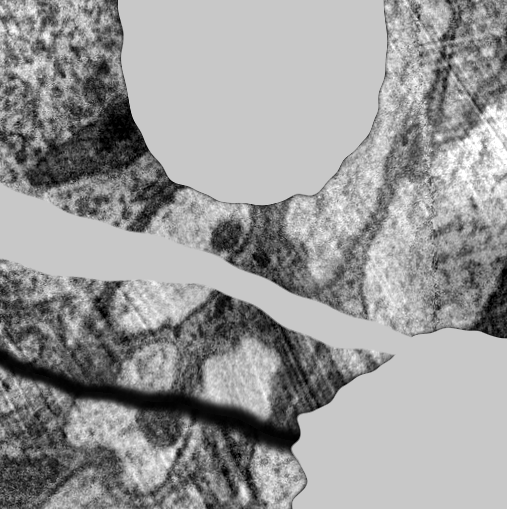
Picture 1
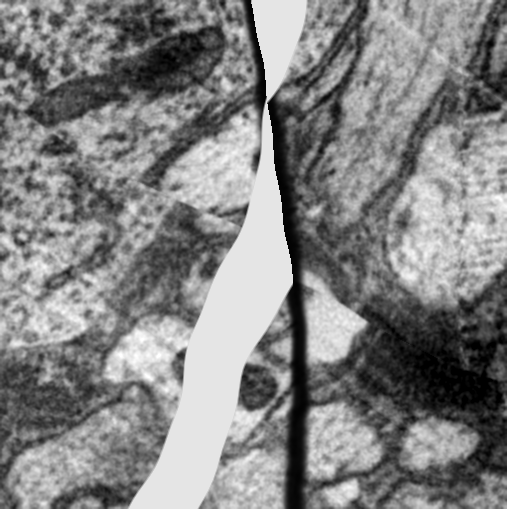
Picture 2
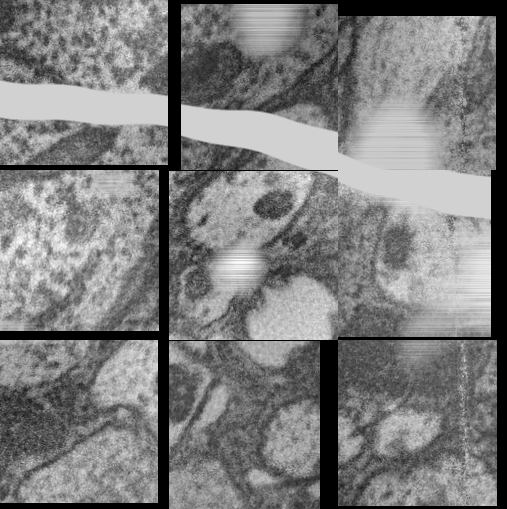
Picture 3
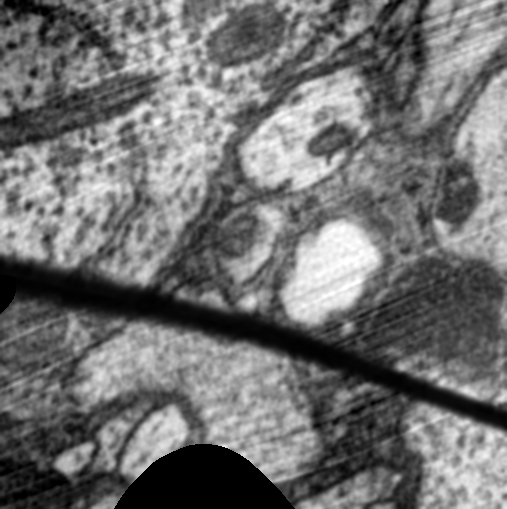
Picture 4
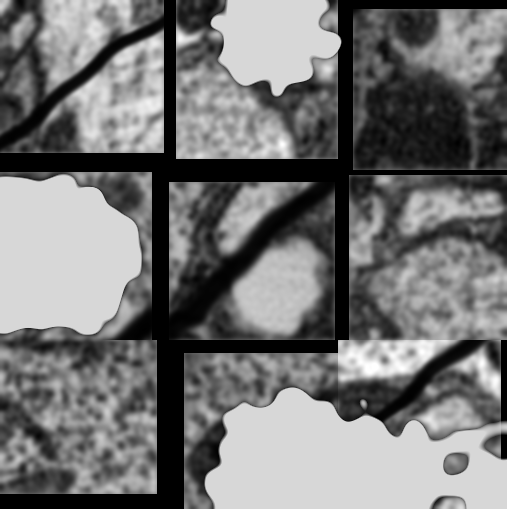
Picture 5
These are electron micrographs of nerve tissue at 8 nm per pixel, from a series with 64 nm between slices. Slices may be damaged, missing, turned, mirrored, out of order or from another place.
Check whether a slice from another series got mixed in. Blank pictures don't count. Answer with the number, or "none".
none

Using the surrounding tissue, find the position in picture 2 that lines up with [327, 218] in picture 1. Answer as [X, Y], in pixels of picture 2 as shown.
[354, 179]

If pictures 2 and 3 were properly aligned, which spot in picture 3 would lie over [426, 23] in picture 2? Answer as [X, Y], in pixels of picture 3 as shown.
[422, 28]

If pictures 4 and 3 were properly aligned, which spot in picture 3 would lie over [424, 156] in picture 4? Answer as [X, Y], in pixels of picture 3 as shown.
[361, 204]

